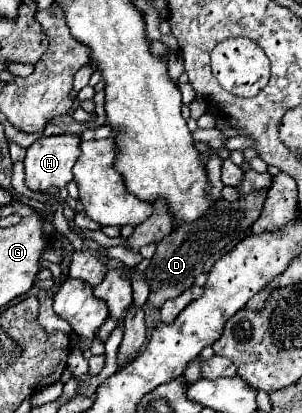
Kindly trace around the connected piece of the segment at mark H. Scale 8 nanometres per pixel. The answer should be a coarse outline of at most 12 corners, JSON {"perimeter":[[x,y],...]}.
{"perimeter":[[73,133],[37,139],[23,159],[31,191],[65,187],[81,153]]}

